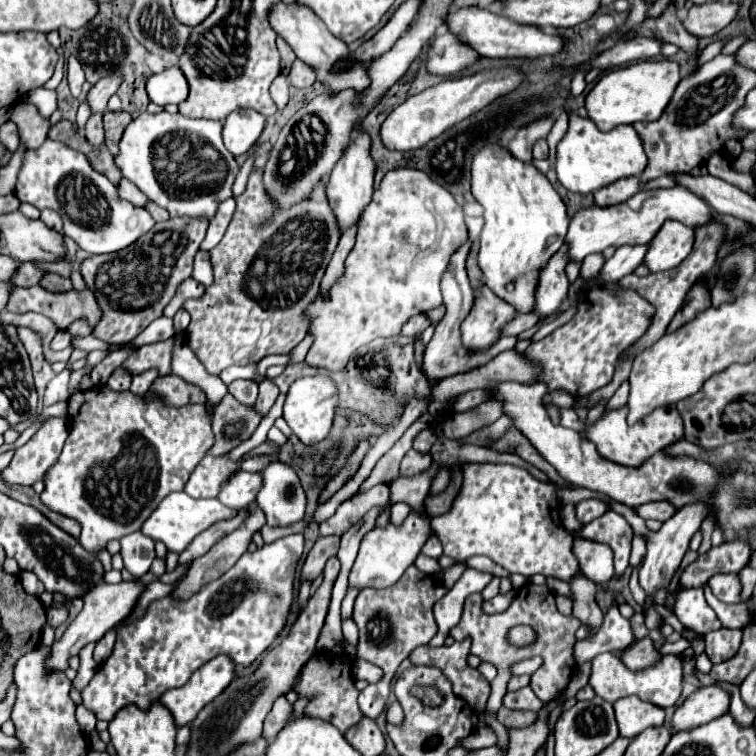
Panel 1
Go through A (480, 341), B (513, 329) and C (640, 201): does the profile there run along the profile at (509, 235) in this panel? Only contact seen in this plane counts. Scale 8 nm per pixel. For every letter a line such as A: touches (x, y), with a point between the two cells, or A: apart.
A: touches (500, 298)
B: touches (525, 314)
C: touches (567, 230)

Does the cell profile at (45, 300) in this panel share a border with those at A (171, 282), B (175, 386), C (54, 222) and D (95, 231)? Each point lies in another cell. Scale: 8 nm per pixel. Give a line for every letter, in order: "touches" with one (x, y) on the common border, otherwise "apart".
A: touches (98, 305)
B: apart
C: apart
D: apart

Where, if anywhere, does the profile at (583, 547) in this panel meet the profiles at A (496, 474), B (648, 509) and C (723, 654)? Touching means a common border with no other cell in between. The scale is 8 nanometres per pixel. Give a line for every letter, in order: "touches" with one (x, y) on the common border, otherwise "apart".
A: touches (576, 556)
B: apart
C: apart

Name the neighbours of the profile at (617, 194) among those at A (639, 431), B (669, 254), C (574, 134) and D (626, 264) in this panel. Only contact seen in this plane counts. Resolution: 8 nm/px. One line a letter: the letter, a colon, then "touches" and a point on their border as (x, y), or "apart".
A: apart
B: apart
C: touches (615, 181)
D: apart

